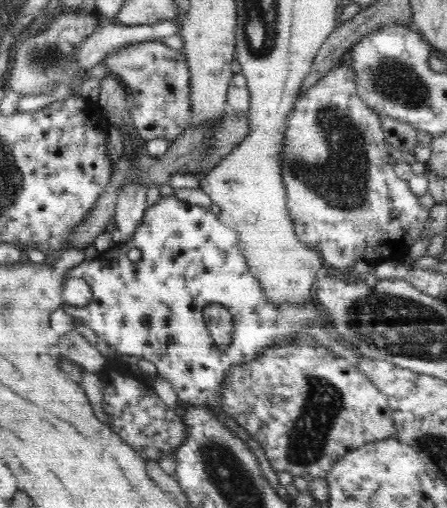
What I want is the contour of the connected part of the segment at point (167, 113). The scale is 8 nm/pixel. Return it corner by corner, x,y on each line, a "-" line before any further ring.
157,41
142,42
139,46
122,47
118,51
108,53
103,62
107,65
107,73
116,76
130,93
131,118
144,143
156,138
164,138
170,142
197,124
189,106
189,69
182,50
175,50
164,43
158,44

